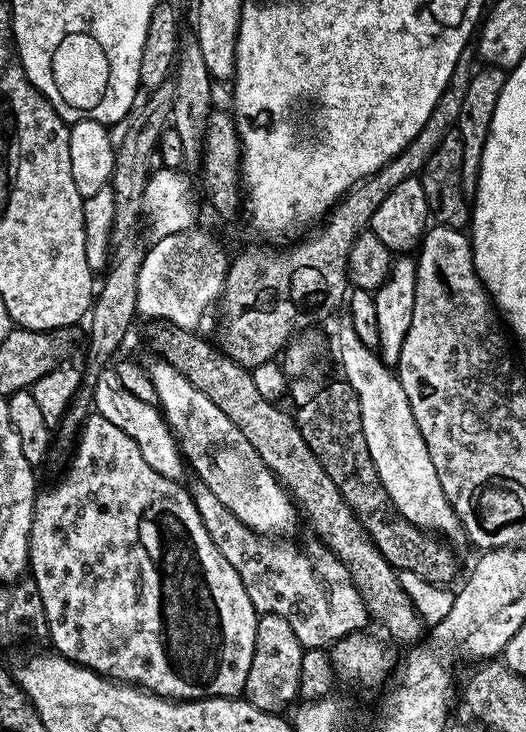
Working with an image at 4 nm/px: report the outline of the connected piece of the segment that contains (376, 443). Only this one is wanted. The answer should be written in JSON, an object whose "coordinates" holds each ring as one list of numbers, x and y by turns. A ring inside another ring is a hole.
{"coordinates":[[341,323,340,328,340,368,343,379,358,394,360,413,362,414,362,434,366,434,366,446,370,450,370,458,374,458,374,466,378,470,378,478,382,478,382,486,386,486,386,494,390,494,390,502,414,526,423,528,425,532,435,533,445,541,465,543,464,527,460,524,458,514,450,506,446,493,442,490,442,482,438,482,438,470,434,470,434,462,430,462,430,450,426,450,426,442,422,442,422,430,418,430,418,422,414,422,414,410,410,410,410,401,406,399,406,390,402,390,399,375,389,365,380,361,379,355,354,334,351,324]]}

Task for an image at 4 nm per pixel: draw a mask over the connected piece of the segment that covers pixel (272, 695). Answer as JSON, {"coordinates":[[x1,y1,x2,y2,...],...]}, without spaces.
{"coordinates":[[263,614,256,621,254,634,254,658,250,658,250,674,246,674,243,699,250,701,258,710,273,714,283,713,284,707,299,697,298,678,302,671,304,647,298,642,290,622,278,618,278,614]]}

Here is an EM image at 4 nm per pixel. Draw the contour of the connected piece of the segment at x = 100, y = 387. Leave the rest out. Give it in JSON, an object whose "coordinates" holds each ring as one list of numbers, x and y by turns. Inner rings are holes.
{"coordinates":[[105,370,94,380,94,408,99,416,114,422,122,434,134,438,138,450,142,450,142,458,146,463,154,466,158,474,162,474,171,480,183,481,186,473,186,461,181,455,181,447,169,424,164,418,164,413,156,404,142,402,126,386,122,386,122,378,118,378,115,370]]}

